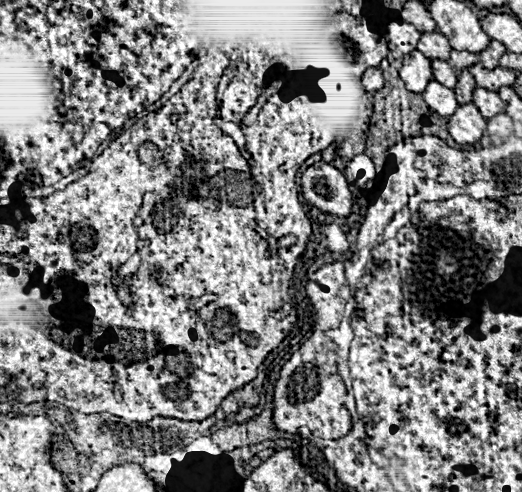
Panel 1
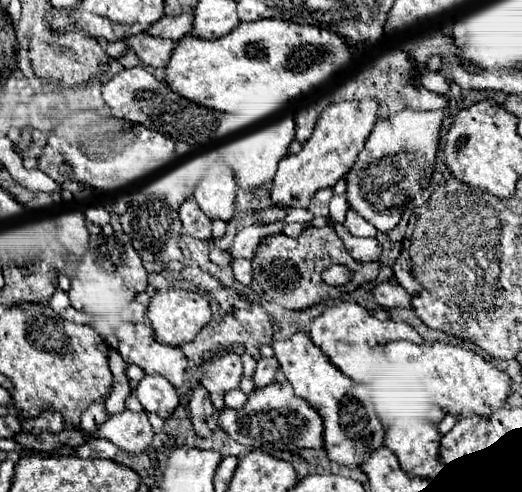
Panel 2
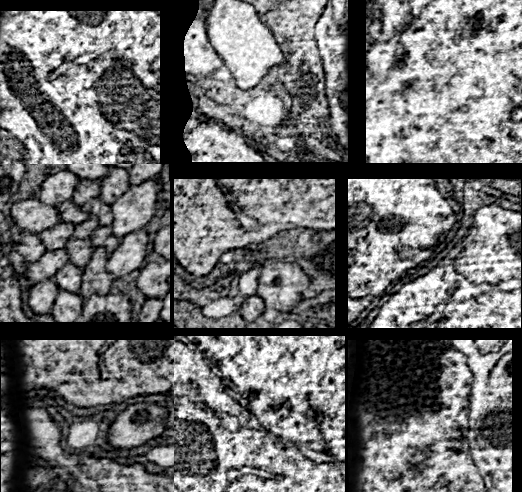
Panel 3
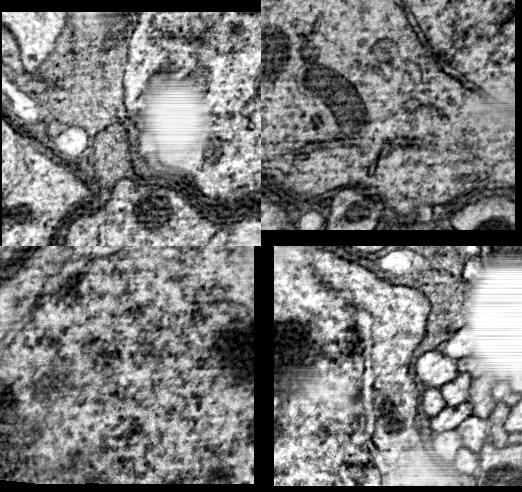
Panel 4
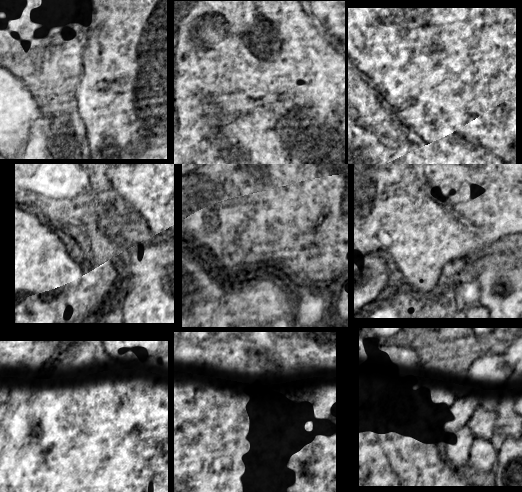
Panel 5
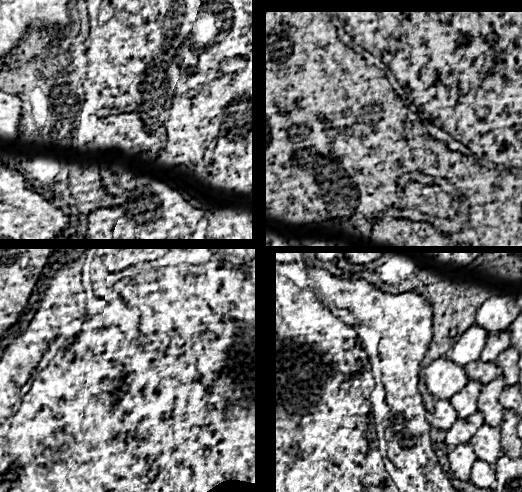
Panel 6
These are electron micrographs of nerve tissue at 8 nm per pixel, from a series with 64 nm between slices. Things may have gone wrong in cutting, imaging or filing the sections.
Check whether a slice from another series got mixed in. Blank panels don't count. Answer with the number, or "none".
2

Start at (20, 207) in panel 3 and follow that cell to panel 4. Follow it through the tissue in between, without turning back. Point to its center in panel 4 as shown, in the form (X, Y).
(434, 368)

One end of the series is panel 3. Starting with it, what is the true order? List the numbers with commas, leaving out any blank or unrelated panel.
3, 5, 1, 6, 4

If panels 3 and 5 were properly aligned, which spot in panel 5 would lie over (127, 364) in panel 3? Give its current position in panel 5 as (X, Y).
(342, 236)

